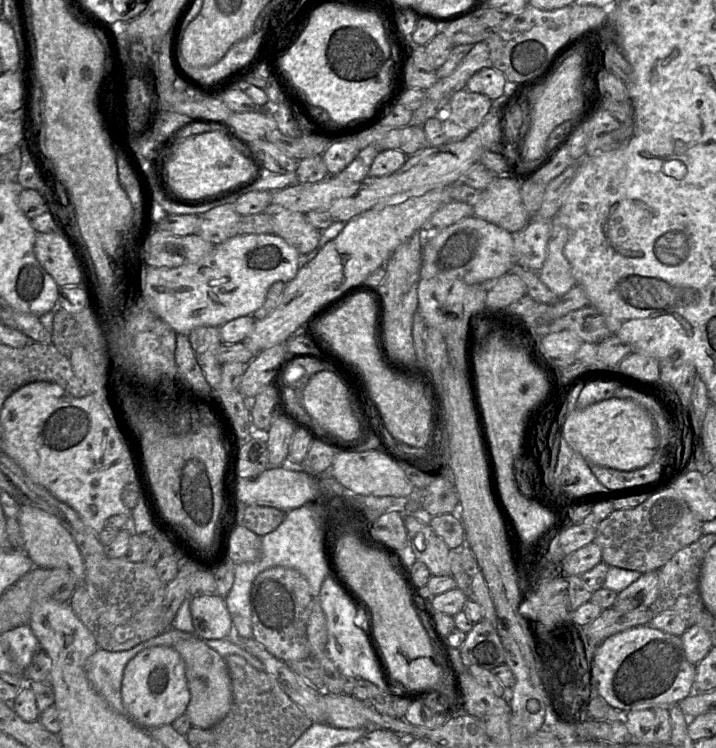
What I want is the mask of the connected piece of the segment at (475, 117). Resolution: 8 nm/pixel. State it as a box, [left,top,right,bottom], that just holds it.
[441,89,493,131]

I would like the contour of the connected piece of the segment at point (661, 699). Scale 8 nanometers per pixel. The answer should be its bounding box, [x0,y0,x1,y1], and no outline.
[585,624,696,712]

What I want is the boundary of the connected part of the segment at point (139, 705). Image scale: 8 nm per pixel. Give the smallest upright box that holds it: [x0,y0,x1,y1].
[122,646,190,728]

